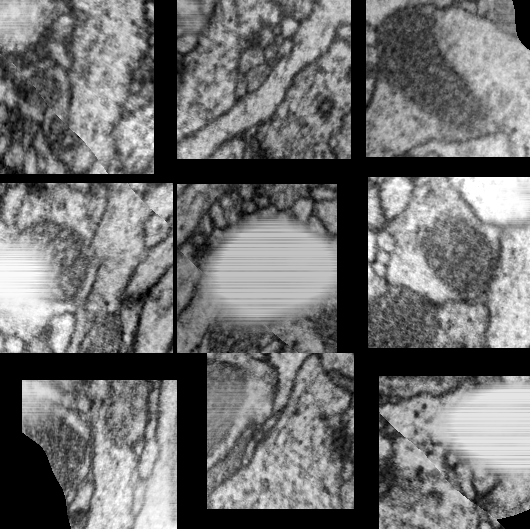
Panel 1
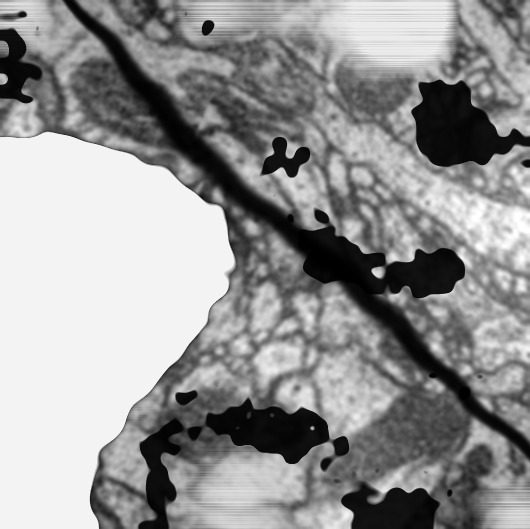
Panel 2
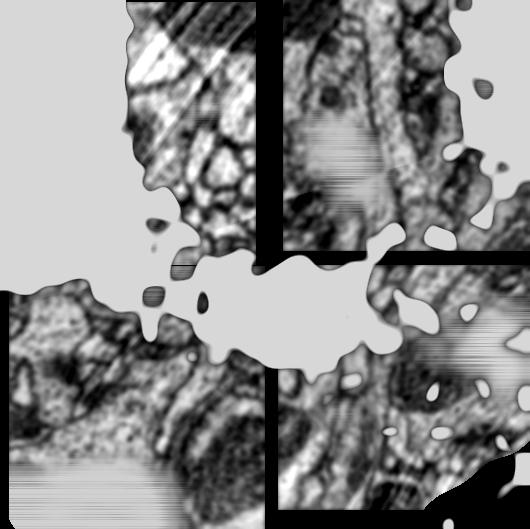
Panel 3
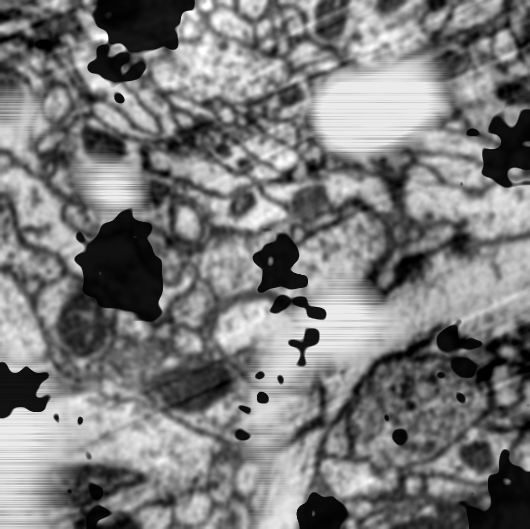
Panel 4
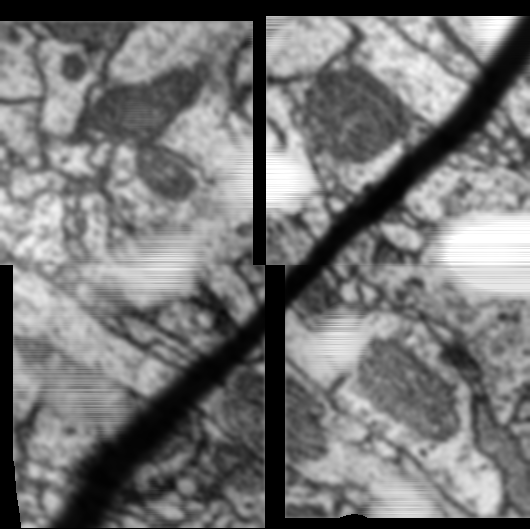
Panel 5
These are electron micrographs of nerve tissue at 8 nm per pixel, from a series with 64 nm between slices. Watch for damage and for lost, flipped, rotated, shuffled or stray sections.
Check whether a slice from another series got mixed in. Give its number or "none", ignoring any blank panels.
4

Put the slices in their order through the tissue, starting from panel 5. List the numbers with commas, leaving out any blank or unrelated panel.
5, 2, 1, 3

